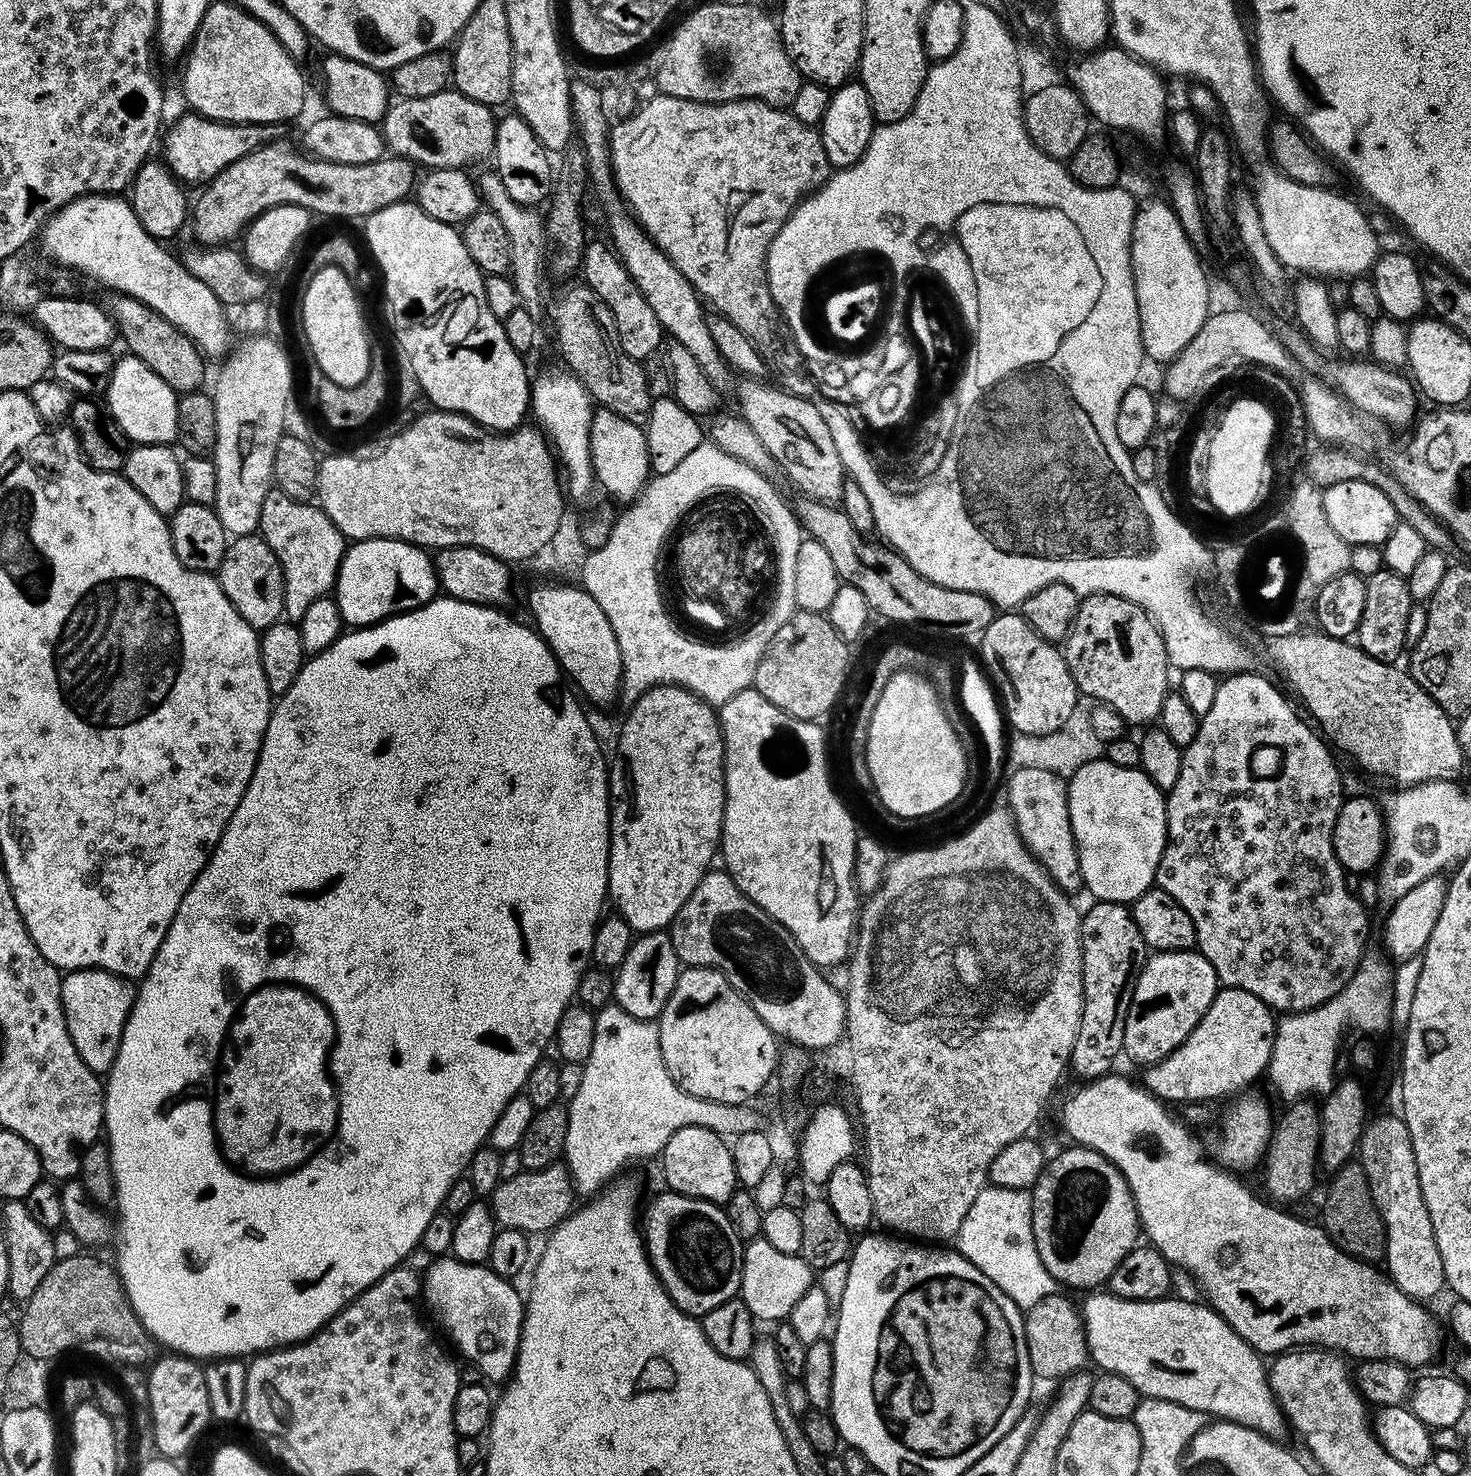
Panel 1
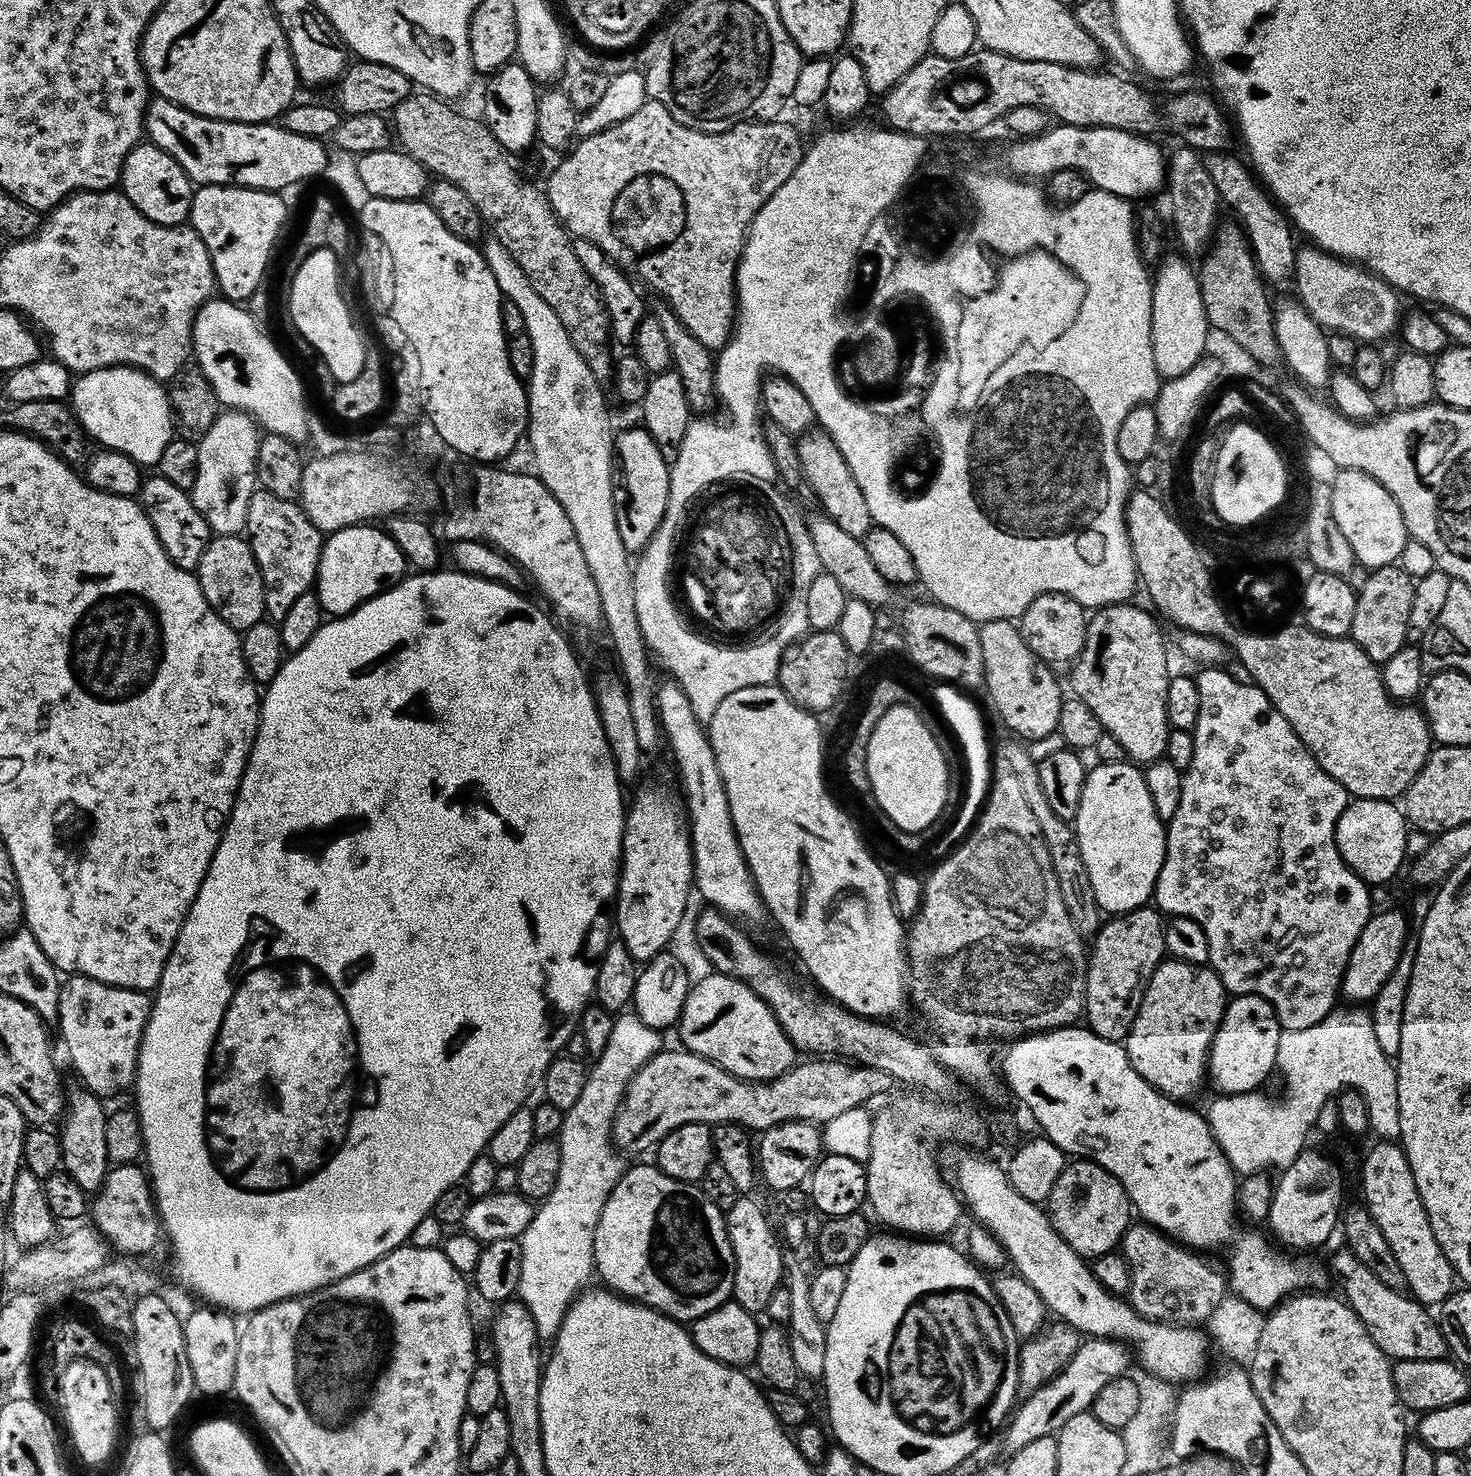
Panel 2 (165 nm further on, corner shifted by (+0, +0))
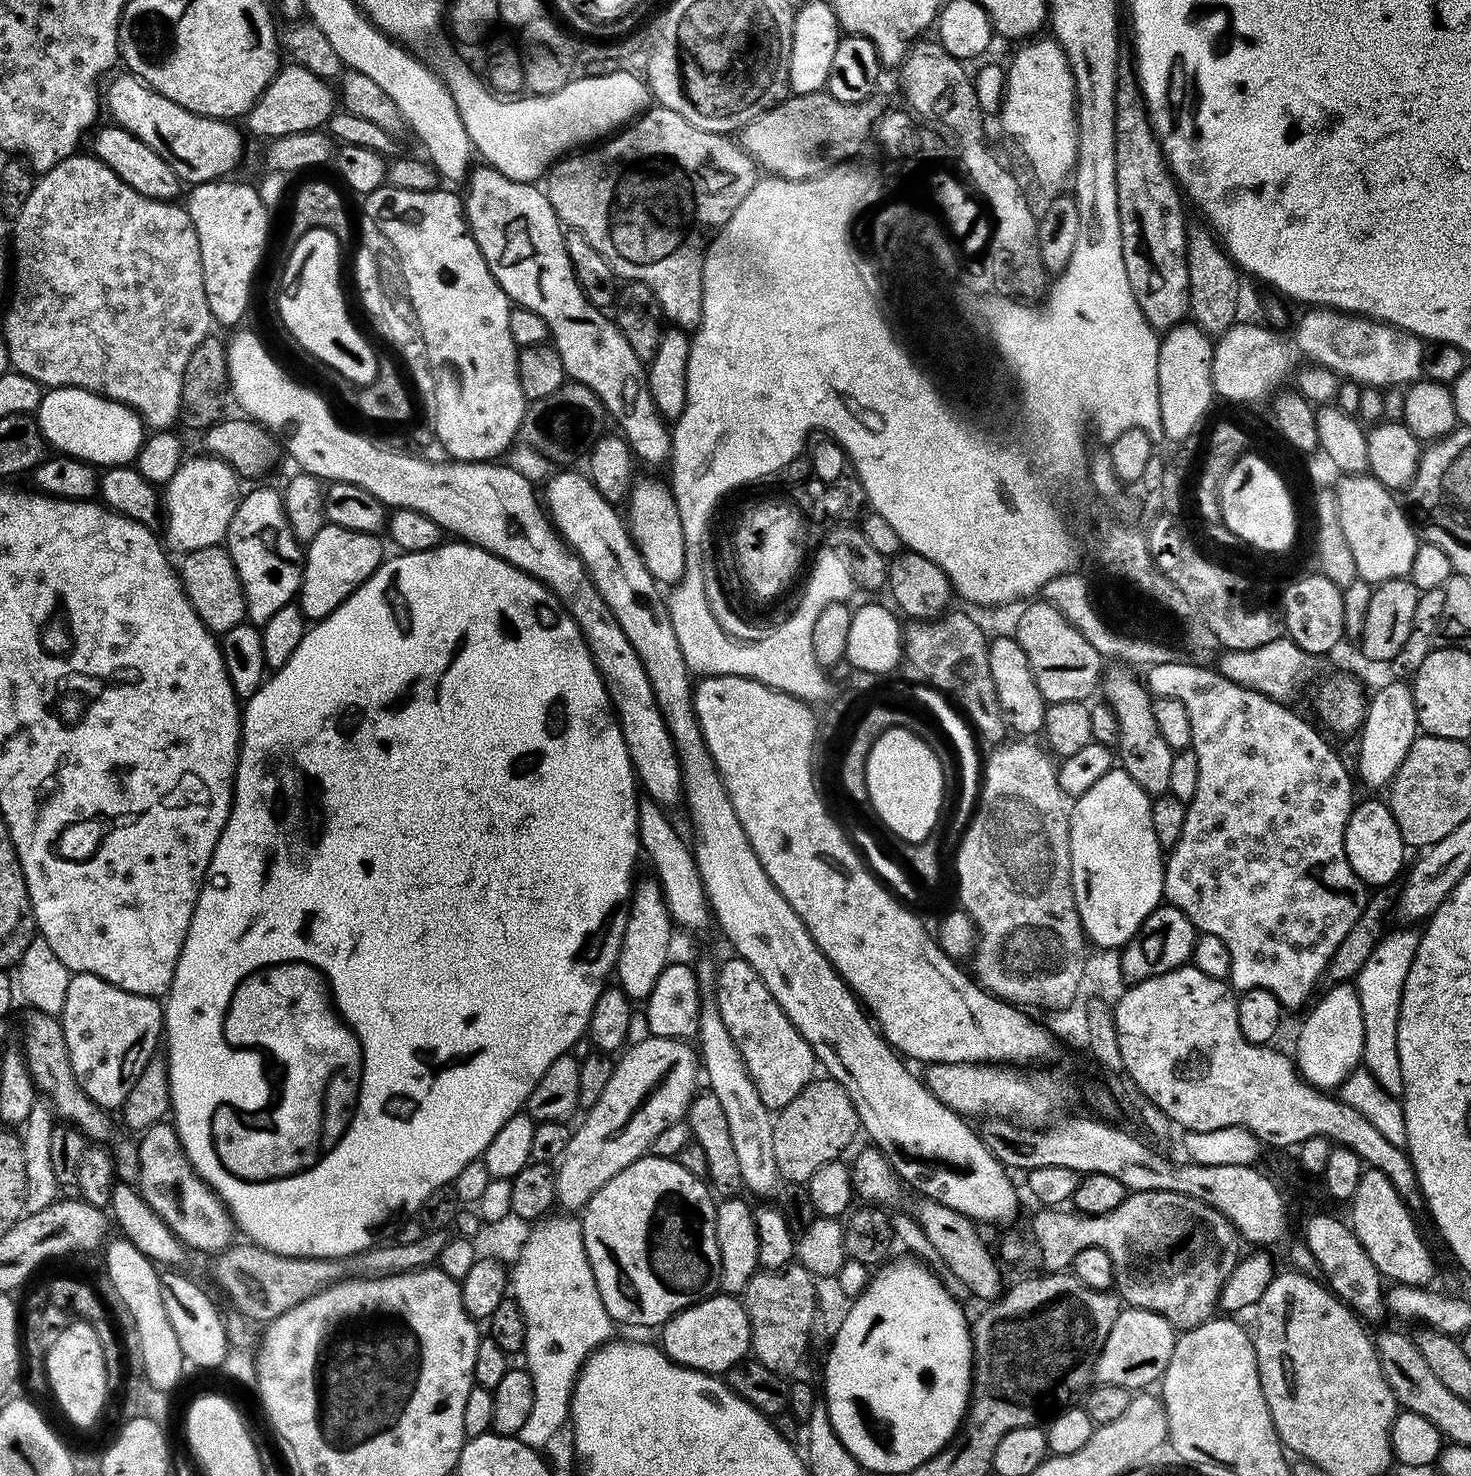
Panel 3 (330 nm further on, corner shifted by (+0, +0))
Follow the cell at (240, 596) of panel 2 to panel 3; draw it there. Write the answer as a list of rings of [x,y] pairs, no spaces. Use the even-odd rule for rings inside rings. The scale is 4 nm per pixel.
[[[227,547],[203,548],[187,553],[178,564],[178,575],[184,593],[194,606],[198,618],[213,634],[223,634],[234,630],[234,626],[245,623],[246,602],[242,582],[238,578],[238,570],[234,570],[234,562],[230,558]]]

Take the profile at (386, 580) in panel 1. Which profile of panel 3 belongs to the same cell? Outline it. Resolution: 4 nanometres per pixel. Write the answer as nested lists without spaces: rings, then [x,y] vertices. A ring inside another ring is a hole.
[[[325,523],[318,534],[307,541],[298,603],[309,621],[325,620],[355,588],[365,584],[380,569],[386,559],[380,539],[371,532],[355,532]]]

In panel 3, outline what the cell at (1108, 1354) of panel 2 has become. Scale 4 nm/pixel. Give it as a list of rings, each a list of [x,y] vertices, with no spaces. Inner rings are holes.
[[[1125,1307],[1106,1338],[1106,1346],[1096,1363],[1095,1379],[1102,1384],[1144,1390],[1147,1384],[1163,1381],[1166,1366],[1170,1366],[1170,1354],[1178,1339],[1177,1329],[1162,1314],[1145,1308]]]

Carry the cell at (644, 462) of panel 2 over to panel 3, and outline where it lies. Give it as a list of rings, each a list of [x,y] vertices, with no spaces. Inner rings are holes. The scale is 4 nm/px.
[[[652,476],[633,479],[632,489],[626,501],[626,523],[632,536],[632,543],[642,554],[642,562],[646,562],[646,570],[661,586],[675,586],[680,583],[680,575],[686,566],[686,542],[682,530],[682,518],[678,514],[678,506],[672,497],[671,487]]]

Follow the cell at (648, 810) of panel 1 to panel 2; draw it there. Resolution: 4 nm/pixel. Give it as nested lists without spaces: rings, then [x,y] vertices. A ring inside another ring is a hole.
[[[656,784],[650,785],[649,788],[639,788],[635,789],[635,791],[637,790],[636,797],[633,800],[631,797],[624,818],[624,837],[622,838],[622,854],[620,855],[620,883],[614,901],[614,928],[618,933],[618,938],[624,943],[626,950],[630,950],[633,958],[637,962],[647,962],[657,956],[658,953],[665,951],[669,947],[668,943],[671,942],[672,935],[679,930],[680,923],[684,920],[684,911],[688,908],[688,895],[693,895],[694,892],[694,877],[692,875],[692,837],[688,835],[688,817],[681,797],[677,793],[675,796],[674,793],[659,788]]]

